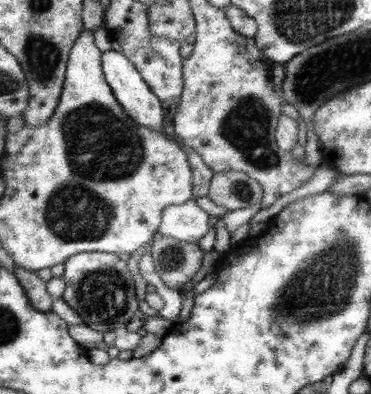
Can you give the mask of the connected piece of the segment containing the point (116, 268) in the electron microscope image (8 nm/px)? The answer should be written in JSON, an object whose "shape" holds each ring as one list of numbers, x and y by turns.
{"shape":[[82,252,65,262,62,279,66,287,62,299,79,314,83,324,93,330,119,330,127,326,129,318,139,310,135,298,135,280,125,264,125,260,108,252]]}

